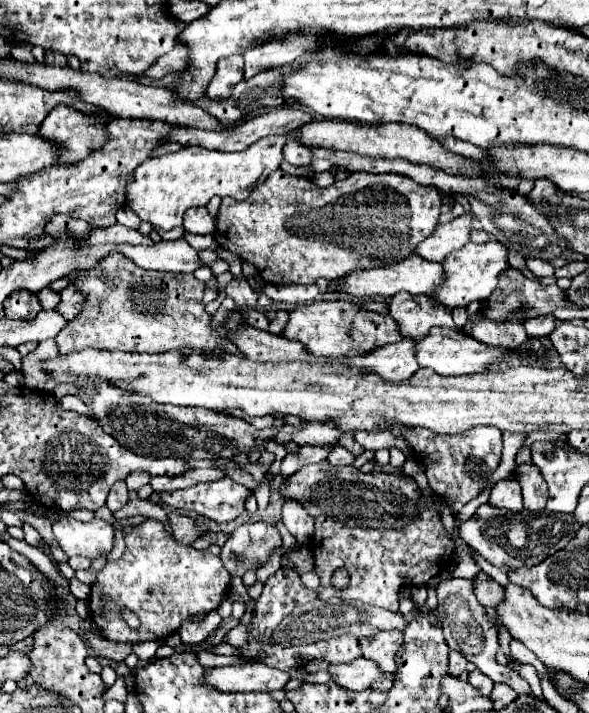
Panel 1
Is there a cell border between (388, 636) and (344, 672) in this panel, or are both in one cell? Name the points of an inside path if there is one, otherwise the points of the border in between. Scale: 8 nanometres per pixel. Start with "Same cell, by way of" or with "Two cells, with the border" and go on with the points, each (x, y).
Two cells, with the border (361, 656), (373, 661), (373, 664), (376, 664), (383, 674), (394, 674)

